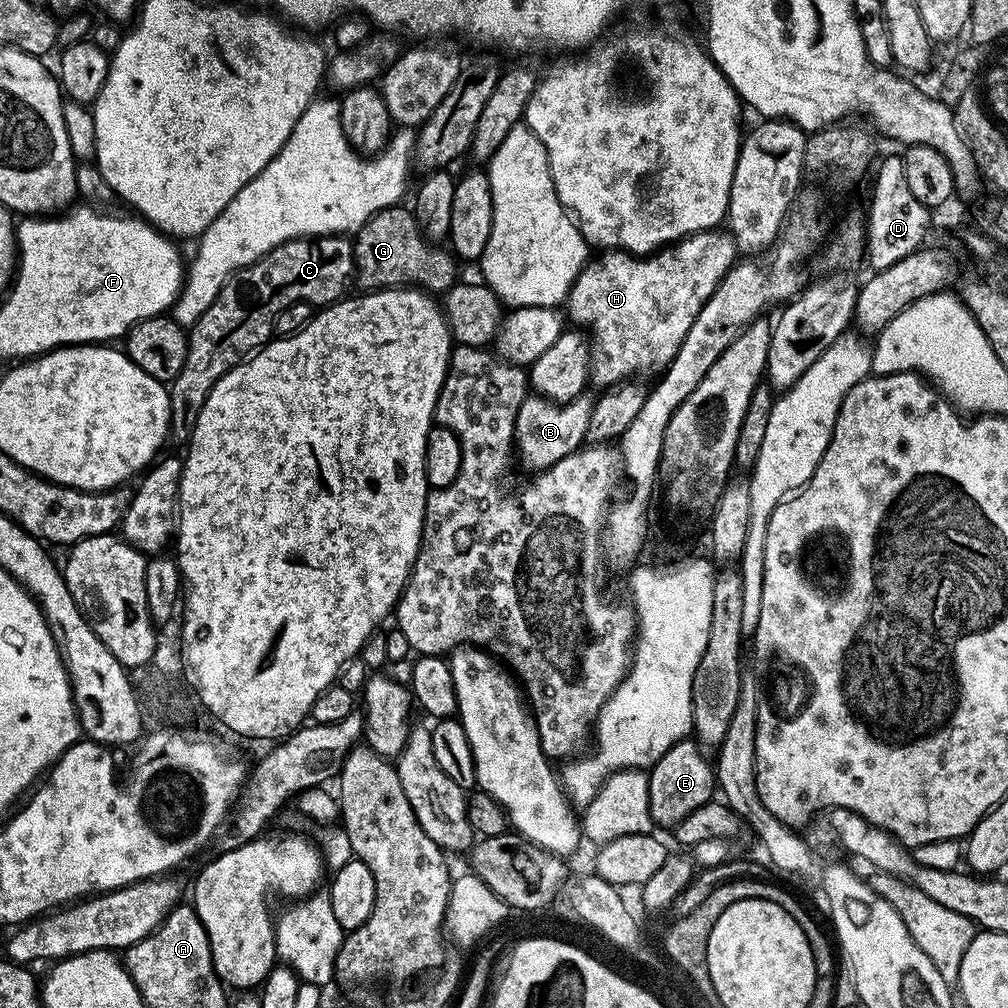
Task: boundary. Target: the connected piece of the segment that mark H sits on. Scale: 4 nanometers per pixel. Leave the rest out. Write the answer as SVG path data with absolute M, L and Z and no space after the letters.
M719 227L695 232L646 256L633 256L623 250L604 250L597 256L600 256L597 260L596 257L589 259L568 292L567 319L576 323L573 325L590 330L590 336L600 336L600 340L608 336L608 340L612 340L612 348L636 348L636 344L652 344L652 348L648 348L648 352L652 352L652 360L656 360L656 356L674 358L672 348L677 348L676 340L686 338L686 330L694 326L698 310L706 306L710 294L714 294L722 278L738 260L732 233Z

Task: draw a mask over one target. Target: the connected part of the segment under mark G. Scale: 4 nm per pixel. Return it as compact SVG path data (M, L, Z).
M404 207L384 208L355 233L352 246L356 259L355 283L360 283L364 290L415 286L429 294L449 292L458 283L457 257L447 247L430 247L418 226L415 211Z

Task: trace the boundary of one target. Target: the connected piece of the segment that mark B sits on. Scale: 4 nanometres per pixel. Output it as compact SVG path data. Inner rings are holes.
M539 394L525 396L522 406L518 406L514 441L519 463L521 460L528 468L543 470L554 466L554 462L565 460L571 452L578 451L587 438L593 403L593 397L588 394L574 398L571 404L553 404Z

